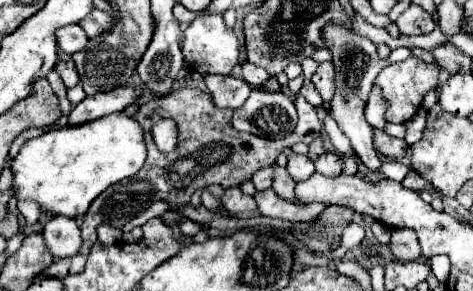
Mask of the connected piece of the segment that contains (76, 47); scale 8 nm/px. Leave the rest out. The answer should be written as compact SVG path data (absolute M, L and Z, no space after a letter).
M68 25L68 27L62 27L60 31L56 31L56 39L58 39L58 47L60 51L68 53L68 55L74 55L78 51L82 51L88 43L88 37L84 33L84 29L80 25Z

